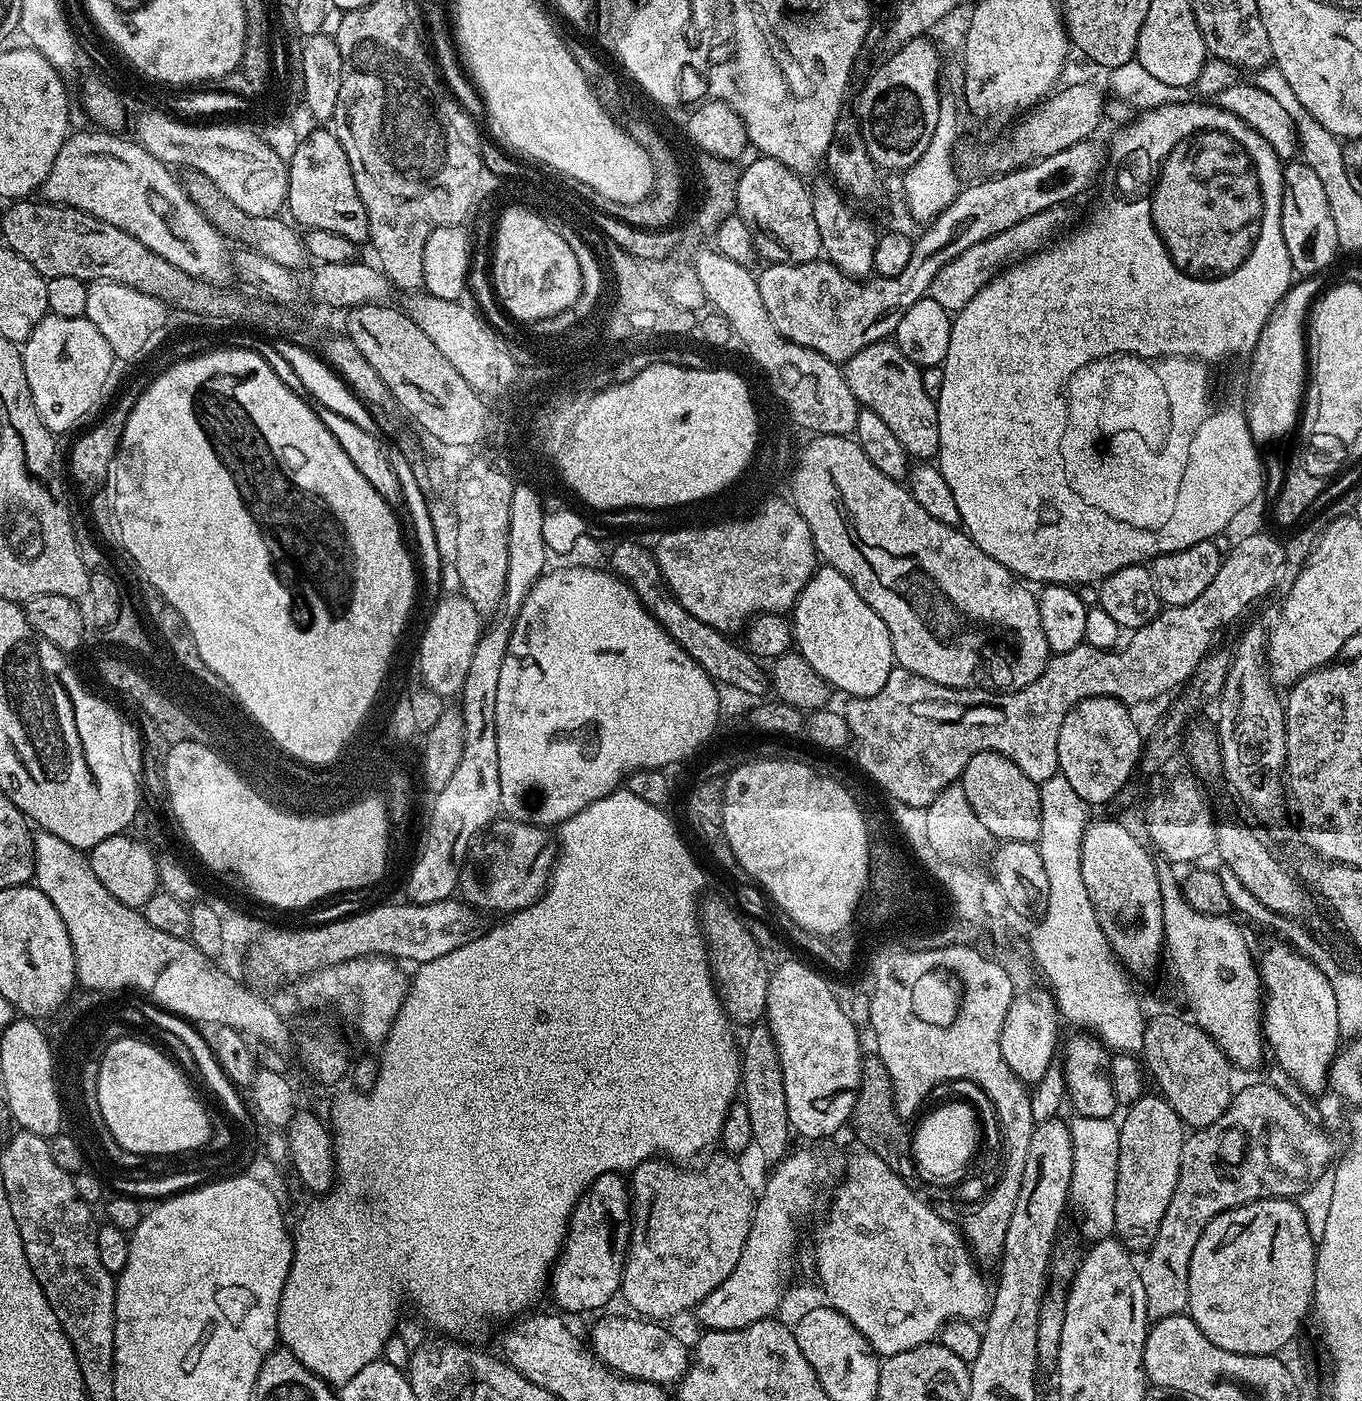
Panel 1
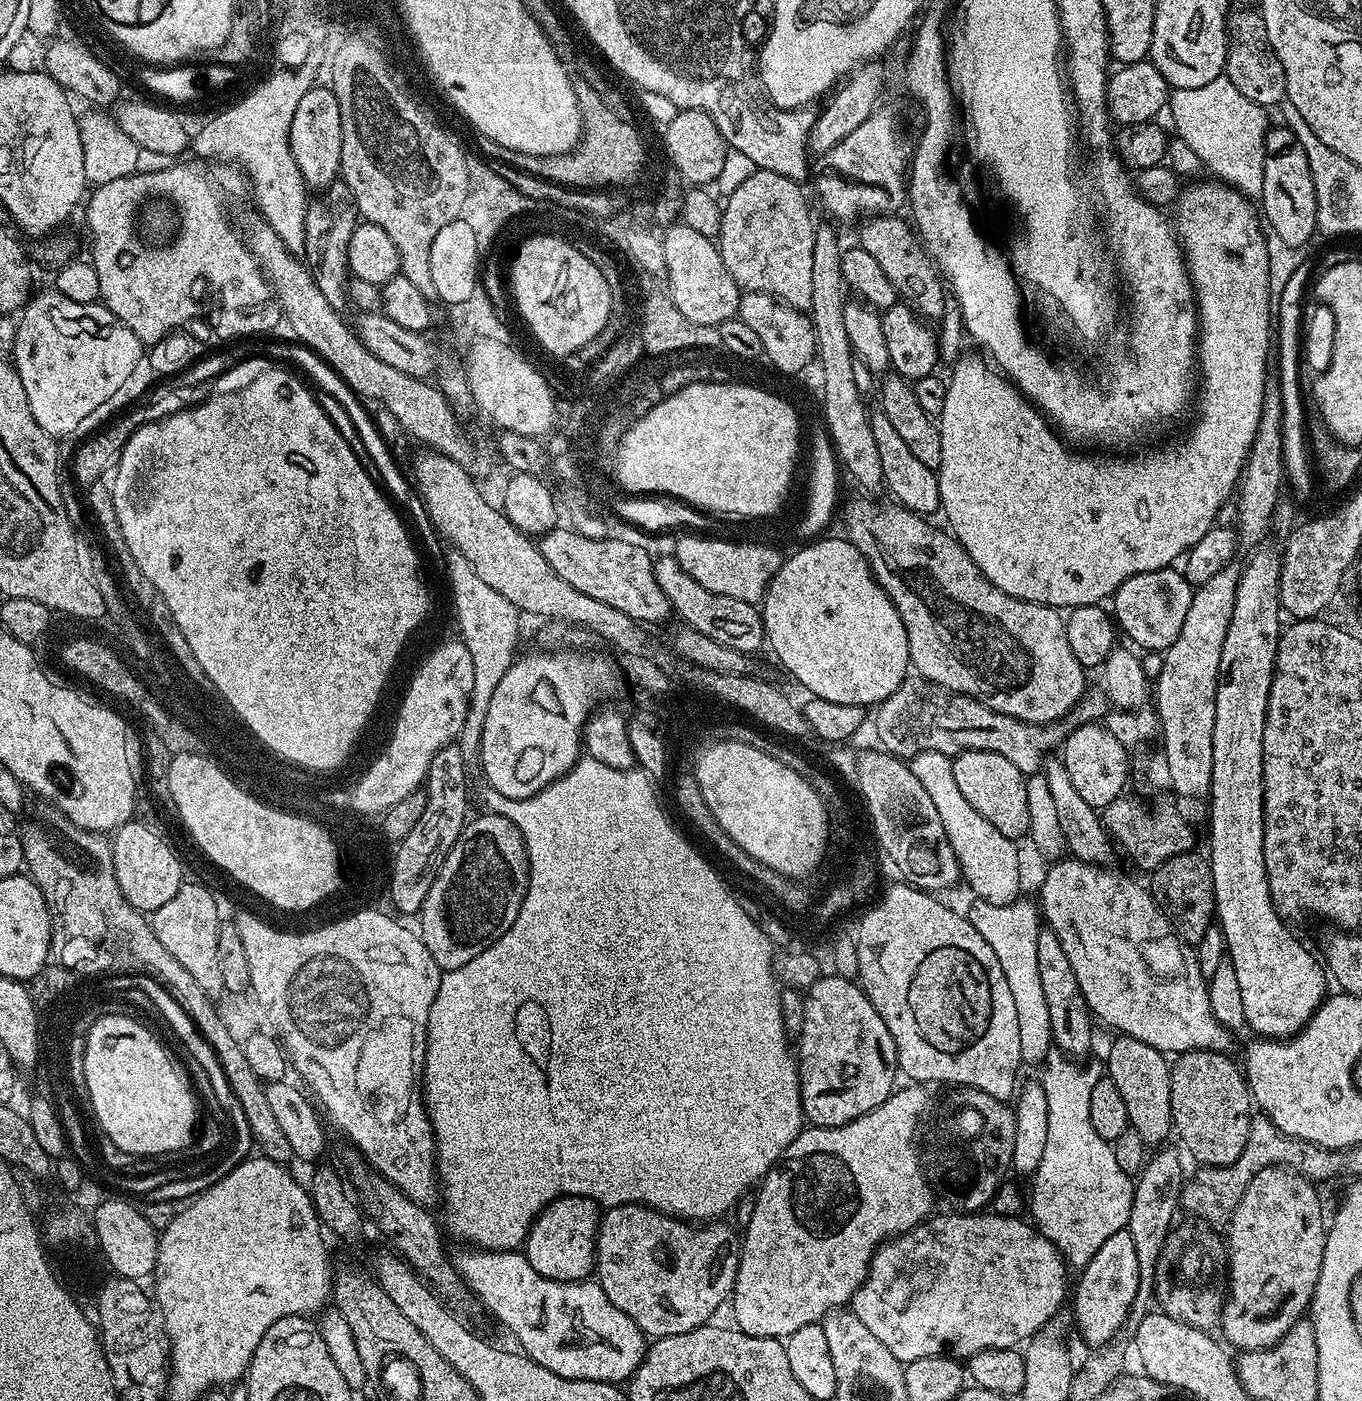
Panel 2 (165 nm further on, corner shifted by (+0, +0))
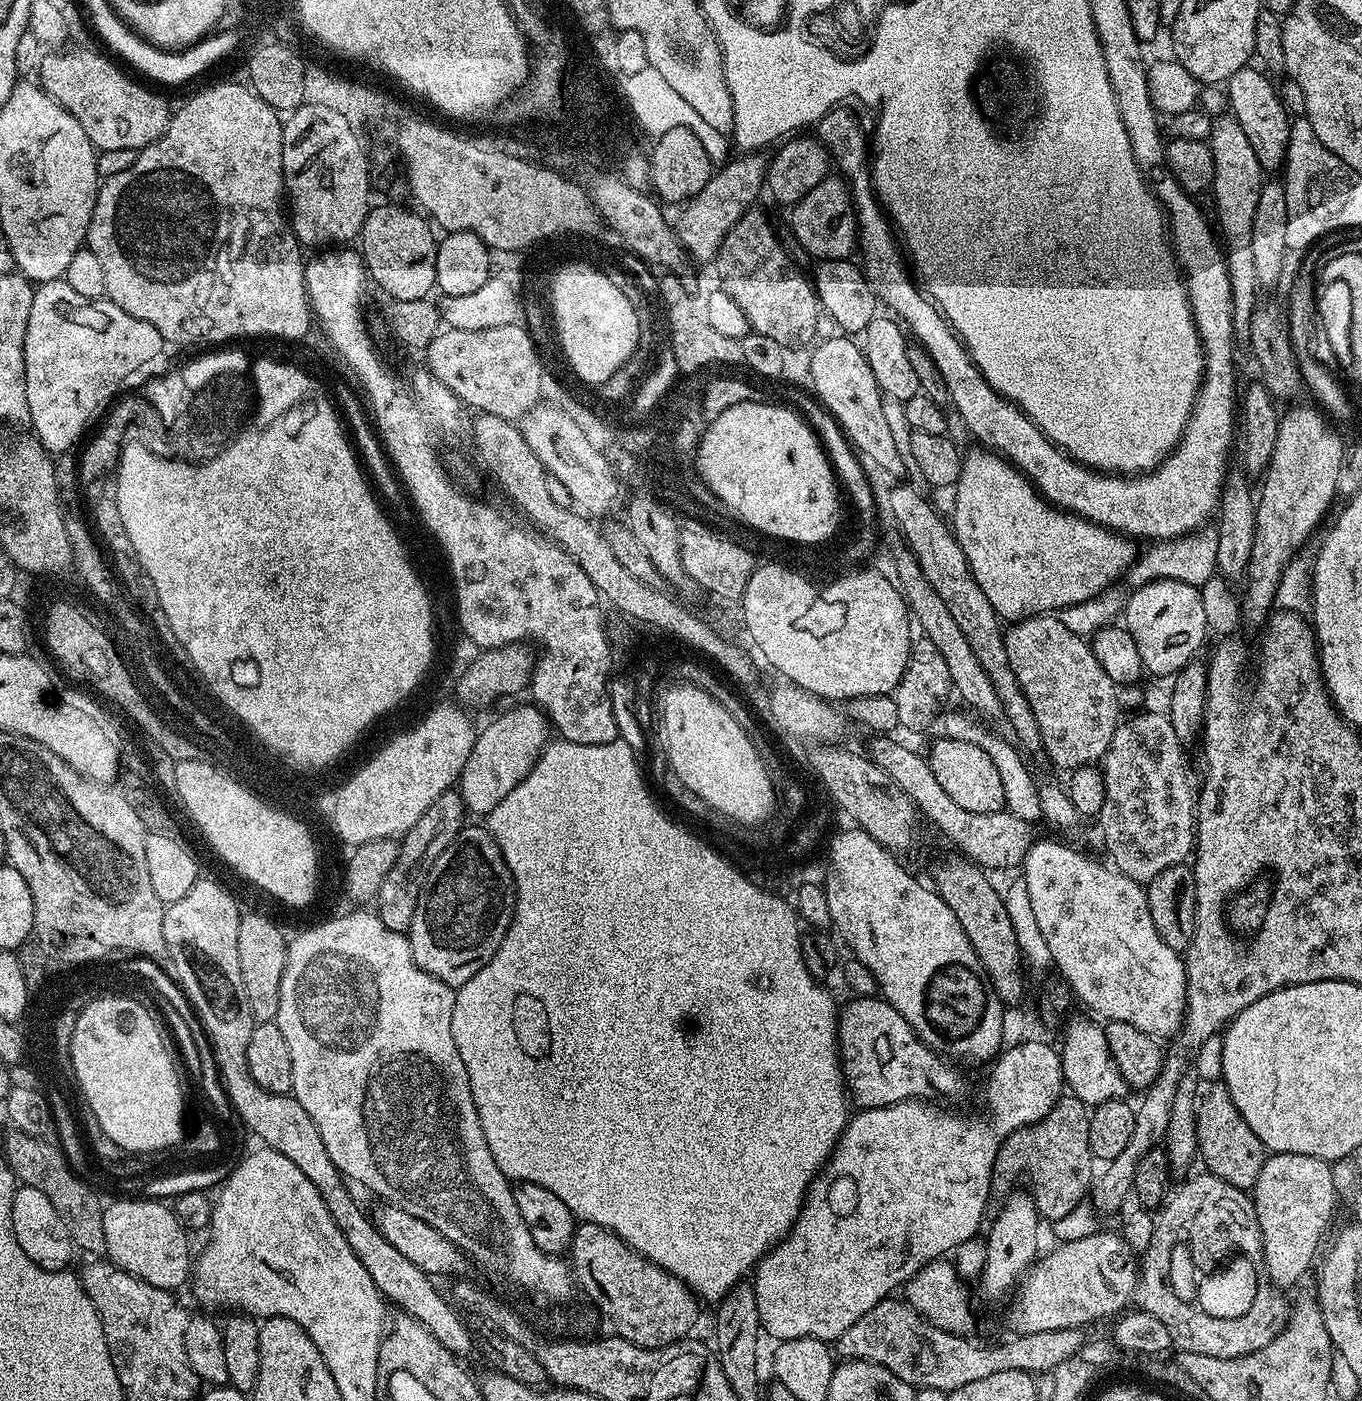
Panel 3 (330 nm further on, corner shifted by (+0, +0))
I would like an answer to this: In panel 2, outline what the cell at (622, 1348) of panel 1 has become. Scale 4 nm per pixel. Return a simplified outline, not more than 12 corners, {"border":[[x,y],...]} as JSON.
{"border":[[523,1251],[455,1257],[519,1351],[623,1385],[646,1337],[595,1279],[542,1278]]}

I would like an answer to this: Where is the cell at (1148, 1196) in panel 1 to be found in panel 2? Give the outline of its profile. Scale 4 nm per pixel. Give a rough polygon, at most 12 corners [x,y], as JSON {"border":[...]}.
{"border":[[1117,1035],[1106,1075],[1145,1145],[1173,1131],[1165,1053]]}

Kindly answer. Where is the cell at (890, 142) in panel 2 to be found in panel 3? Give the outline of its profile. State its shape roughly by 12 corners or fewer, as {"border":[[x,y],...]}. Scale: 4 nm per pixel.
{"border":[[843,179],[818,182],[791,212],[809,257],[847,260],[858,225]]}

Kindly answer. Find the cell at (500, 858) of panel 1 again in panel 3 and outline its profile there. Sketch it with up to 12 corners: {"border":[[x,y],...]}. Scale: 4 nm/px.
{"border":[[487,827],[430,866],[406,935],[453,990],[502,946],[516,883]]}

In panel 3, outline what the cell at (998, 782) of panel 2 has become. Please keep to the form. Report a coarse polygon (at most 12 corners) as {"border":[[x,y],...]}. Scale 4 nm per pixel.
{"border":[[974,742],[926,752],[938,786],[974,814],[1005,811],[1001,775]]}

